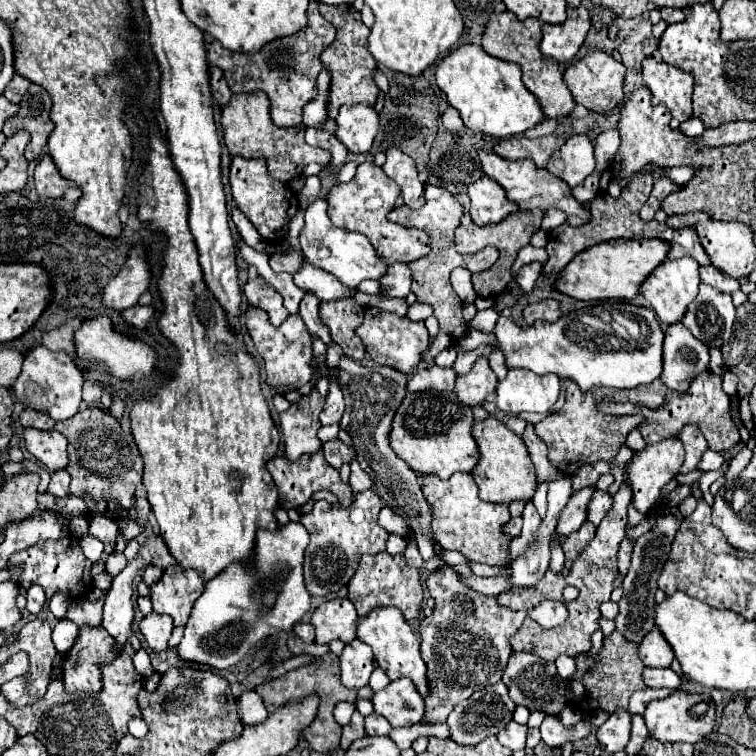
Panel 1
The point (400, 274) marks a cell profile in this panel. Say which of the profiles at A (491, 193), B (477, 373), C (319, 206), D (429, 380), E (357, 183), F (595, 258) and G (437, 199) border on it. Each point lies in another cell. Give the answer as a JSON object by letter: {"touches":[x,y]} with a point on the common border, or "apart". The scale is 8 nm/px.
{"A":"apart","B":"apart","C":{"touches":[385,272]},"D":"apart","E":{"touches":[399,261]},"F":"apart","G":{"touches":[412,277]}}

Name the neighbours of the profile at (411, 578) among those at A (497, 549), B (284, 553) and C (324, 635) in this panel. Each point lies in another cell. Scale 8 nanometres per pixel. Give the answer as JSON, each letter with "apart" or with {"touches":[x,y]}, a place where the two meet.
{"A":"apart","B":"apart","C":{"touches":[354,607]}}

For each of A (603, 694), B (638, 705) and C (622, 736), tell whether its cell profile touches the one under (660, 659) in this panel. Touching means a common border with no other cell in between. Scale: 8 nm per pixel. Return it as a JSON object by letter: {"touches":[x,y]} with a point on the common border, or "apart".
{"A":{"touches":[640,657]},"B":"apart","C":"apart"}

